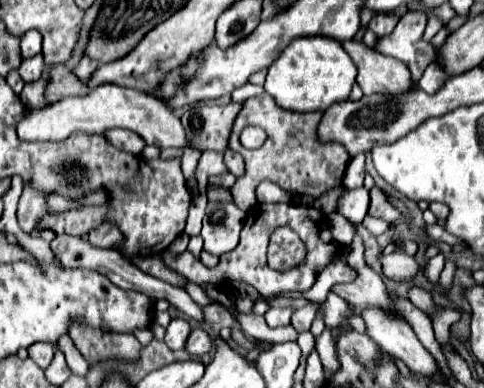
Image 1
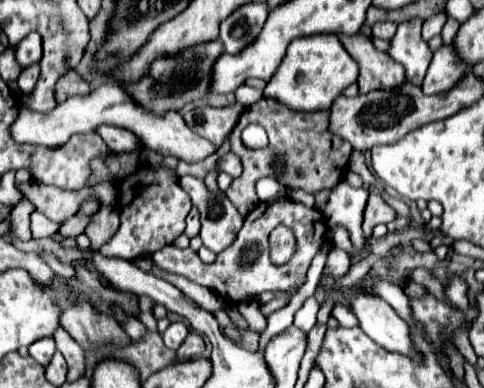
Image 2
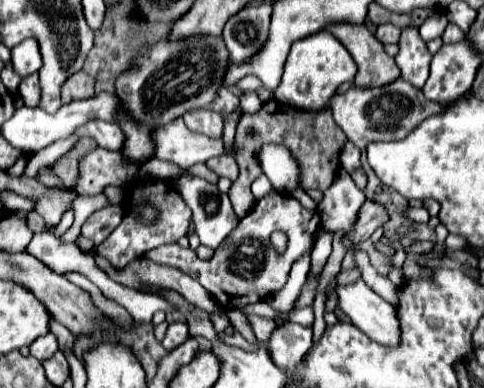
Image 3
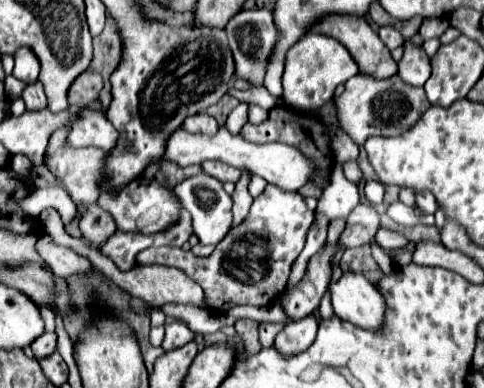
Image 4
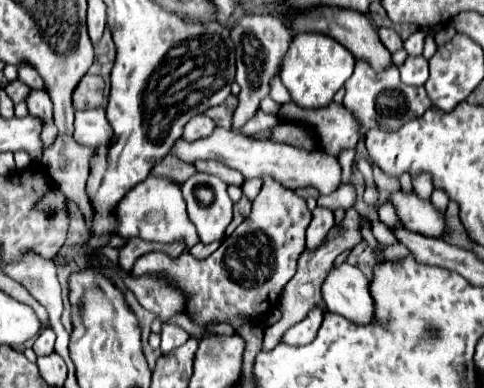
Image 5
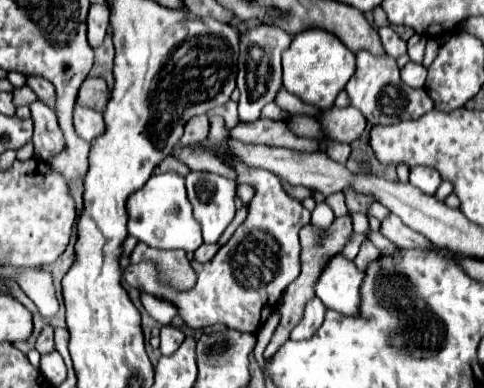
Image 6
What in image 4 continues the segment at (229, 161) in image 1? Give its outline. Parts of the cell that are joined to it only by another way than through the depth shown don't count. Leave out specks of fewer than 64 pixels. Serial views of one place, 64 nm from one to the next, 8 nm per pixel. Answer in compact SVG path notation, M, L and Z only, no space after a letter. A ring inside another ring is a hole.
M208 160L202 164L202 170L222 182L238 182L240 180L240 170L232 168L224 162L216 162L216 160Z

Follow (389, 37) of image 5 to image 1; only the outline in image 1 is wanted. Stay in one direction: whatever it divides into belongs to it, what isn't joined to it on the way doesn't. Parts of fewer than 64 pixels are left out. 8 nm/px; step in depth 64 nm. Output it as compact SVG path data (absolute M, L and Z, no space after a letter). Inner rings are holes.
M378 14L372 18L372 22L368 24L368 28L376 34L376 36L388 36L394 28L396 28L398 18L396 16L386 16L386 14Z

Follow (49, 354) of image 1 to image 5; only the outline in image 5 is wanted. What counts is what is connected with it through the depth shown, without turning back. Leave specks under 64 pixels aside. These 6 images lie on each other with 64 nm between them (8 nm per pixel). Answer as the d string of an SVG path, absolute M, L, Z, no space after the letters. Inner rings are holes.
M46 328L46 330L38 336L38 340L34 342L34 352L36 352L38 356L48 356L48 354L54 352L54 332L52 332L52 328Z

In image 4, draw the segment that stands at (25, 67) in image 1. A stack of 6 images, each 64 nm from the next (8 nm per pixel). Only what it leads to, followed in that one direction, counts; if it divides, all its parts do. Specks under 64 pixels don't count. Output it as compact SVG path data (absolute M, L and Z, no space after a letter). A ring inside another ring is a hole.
M34 82L34 84L28 84L24 94L22 94L24 102L26 102L26 108L32 110L32 112L38 112L38 110L46 110L46 96L44 96L44 88L40 82Z

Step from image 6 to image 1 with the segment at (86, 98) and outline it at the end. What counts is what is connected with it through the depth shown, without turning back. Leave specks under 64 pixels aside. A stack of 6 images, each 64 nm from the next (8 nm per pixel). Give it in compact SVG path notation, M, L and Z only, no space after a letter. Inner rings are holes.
M54 66L52 80L48 82L48 88L46 88L46 100L58 102L68 96L84 96L88 90L90 88L76 74L72 74L66 66Z

